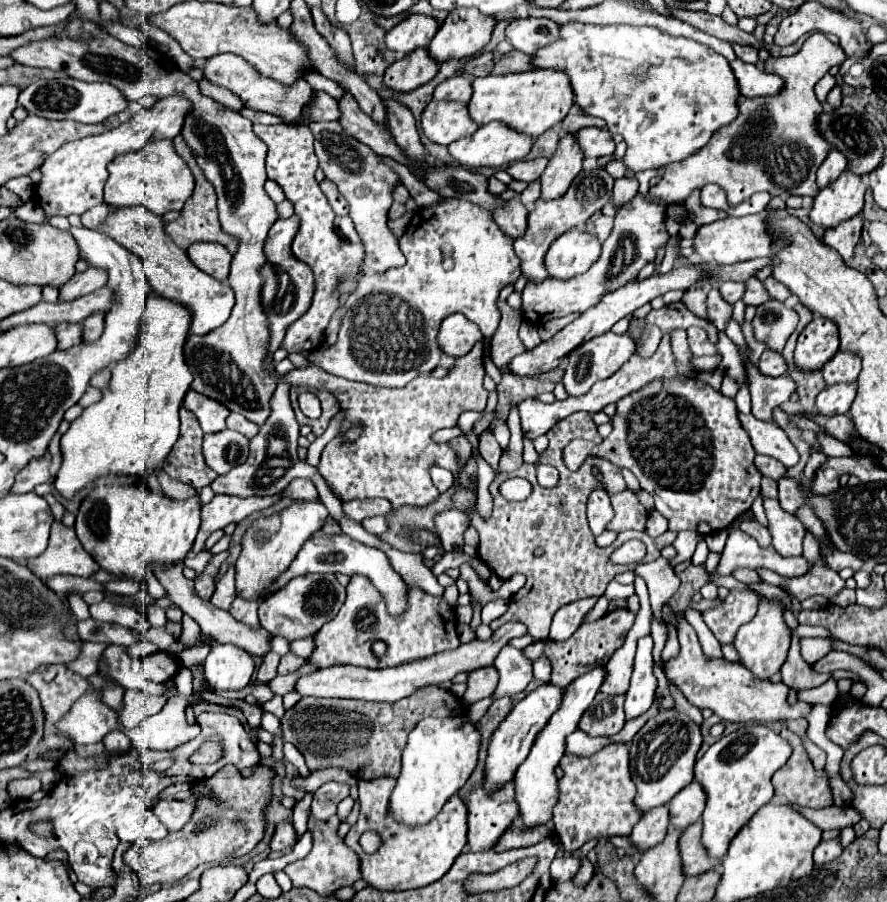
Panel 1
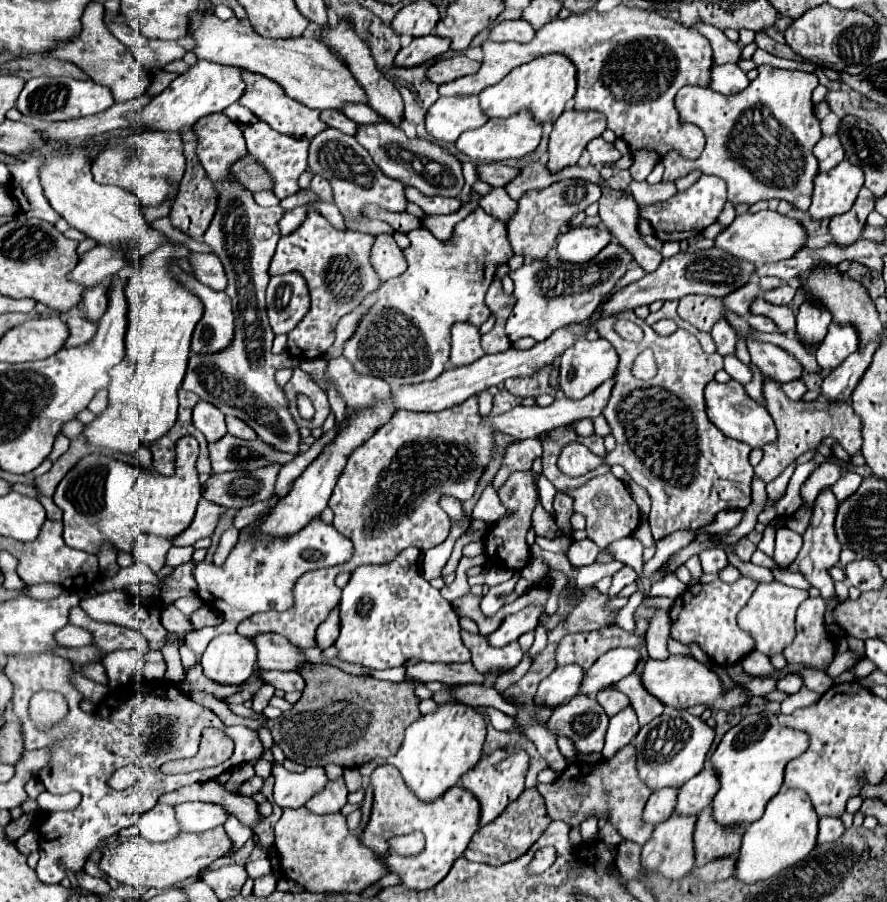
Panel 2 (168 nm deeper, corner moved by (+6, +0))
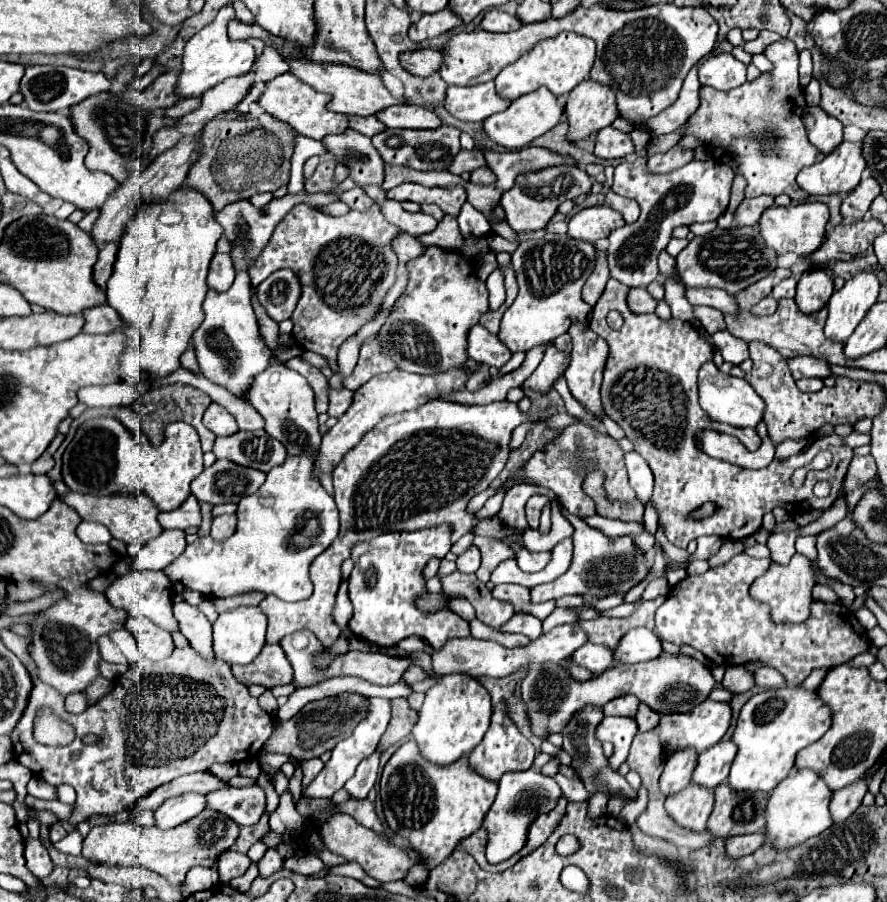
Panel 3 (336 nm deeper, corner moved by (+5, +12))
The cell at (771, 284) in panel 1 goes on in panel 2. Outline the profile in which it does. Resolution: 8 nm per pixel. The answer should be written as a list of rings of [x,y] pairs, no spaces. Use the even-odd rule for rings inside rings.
[[[782,284],[780,288],[774,288],[770,292],[764,294],[764,300],[770,302],[770,304],[776,304],[776,306],[782,306],[782,304],[790,304],[792,298],[794,298],[794,288],[790,288],[788,284]]]

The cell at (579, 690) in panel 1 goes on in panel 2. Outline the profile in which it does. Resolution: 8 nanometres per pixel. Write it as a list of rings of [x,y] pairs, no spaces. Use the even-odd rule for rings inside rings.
[[[614,648],[608,650],[596,664],[586,672],[580,692],[594,696],[598,690],[604,690],[630,672],[636,670],[636,664],[640,662],[640,650],[638,648]]]

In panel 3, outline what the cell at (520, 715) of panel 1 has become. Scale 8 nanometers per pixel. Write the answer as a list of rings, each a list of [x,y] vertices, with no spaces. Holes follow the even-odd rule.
[[[587,642],[581,648],[577,648],[569,658],[565,658],[561,662],[561,666],[569,668],[571,664],[579,664],[579,666],[595,672],[595,674],[601,674],[611,666],[611,660],[613,660],[613,650]]]

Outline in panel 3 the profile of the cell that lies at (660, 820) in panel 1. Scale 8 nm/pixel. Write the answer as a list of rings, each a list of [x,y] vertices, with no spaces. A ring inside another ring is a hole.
[[[673,752],[673,756],[669,756],[665,770],[659,778],[661,792],[665,796],[673,796],[673,794],[681,792],[685,786],[689,786],[695,764],[697,764],[695,752]]]

